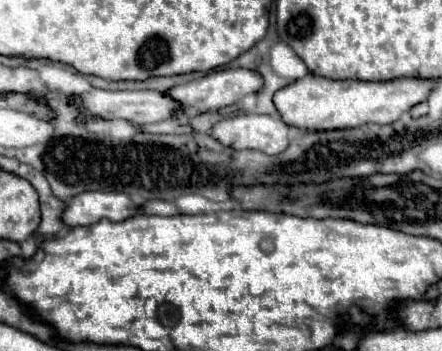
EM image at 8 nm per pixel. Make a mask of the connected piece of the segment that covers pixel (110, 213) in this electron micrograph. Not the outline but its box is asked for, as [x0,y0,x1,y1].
[61,191,137,227]

